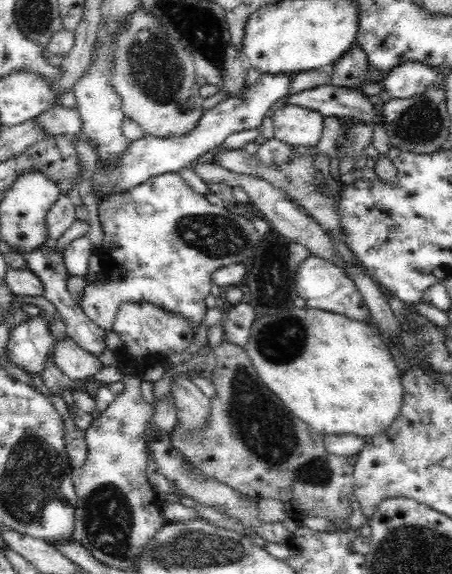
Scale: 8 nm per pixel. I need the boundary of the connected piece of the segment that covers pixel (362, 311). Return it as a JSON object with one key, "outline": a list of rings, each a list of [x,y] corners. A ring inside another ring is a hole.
{"outline":[[[309,255],[299,263],[295,271],[295,289],[297,295],[305,300],[307,308],[335,311],[359,322],[365,322],[370,315],[369,308],[363,302],[363,296],[357,293],[353,281],[343,274],[339,266],[316,255]]]}

